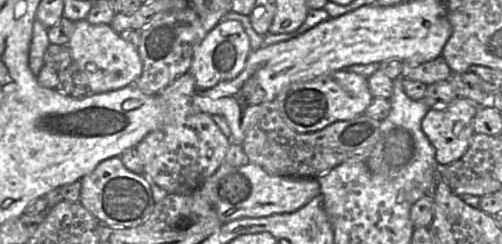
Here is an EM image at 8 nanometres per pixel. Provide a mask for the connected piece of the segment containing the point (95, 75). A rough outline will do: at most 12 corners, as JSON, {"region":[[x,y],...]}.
{"region":[[75,22],[68,47],[94,94],[134,85],[138,49],[110,24]]}

